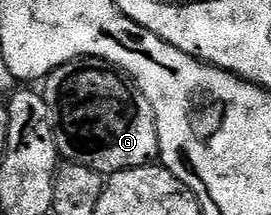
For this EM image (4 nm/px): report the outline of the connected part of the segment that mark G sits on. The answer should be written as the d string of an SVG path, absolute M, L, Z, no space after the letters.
M84 58L53 70L42 85L41 95L53 110L55 141L64 161L110 174L140 168L158 157L159 135L153 106L126 72L104 60Z

